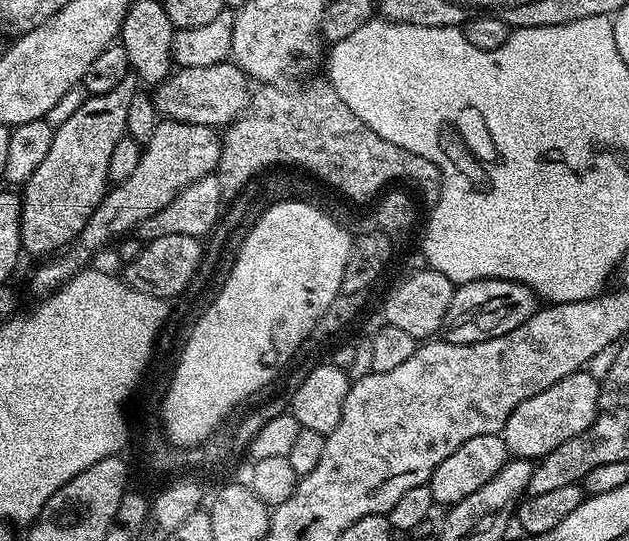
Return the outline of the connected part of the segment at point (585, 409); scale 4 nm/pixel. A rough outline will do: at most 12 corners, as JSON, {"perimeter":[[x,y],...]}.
{"perimeter":[[578,371],[531,395],[503,430],[536,462],[597,417],[598,378]]}

